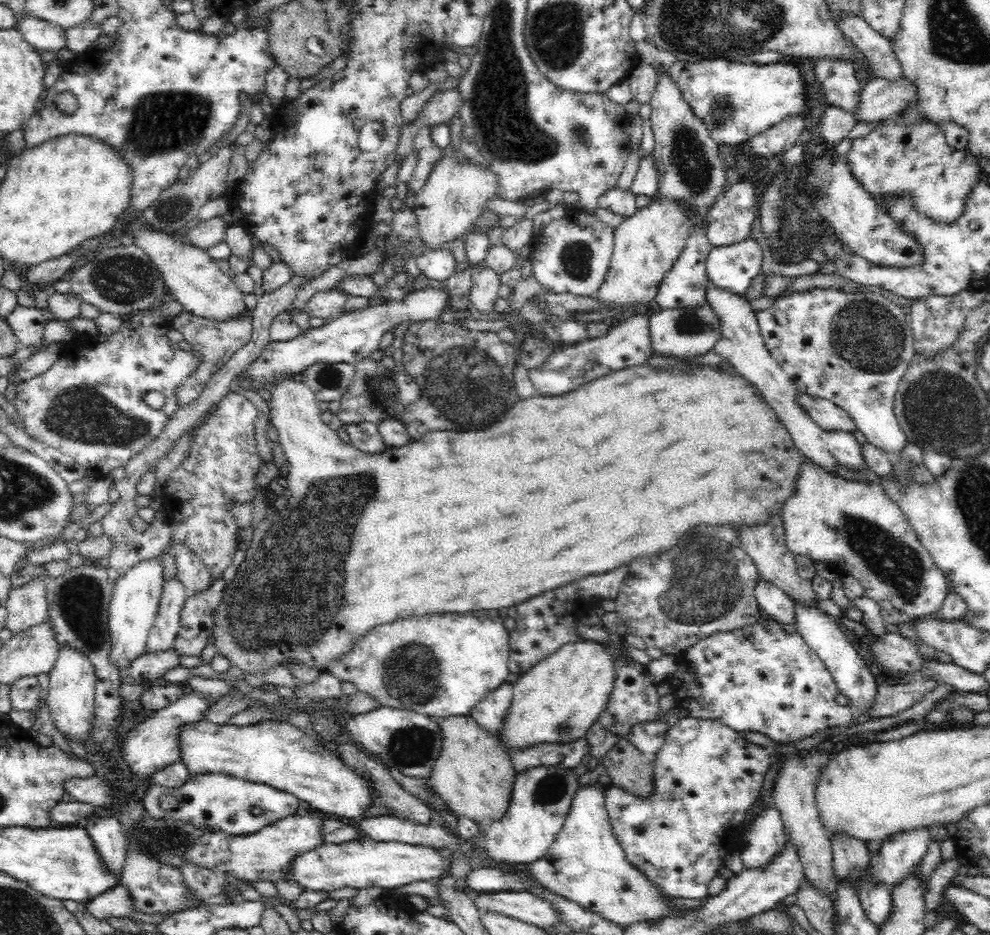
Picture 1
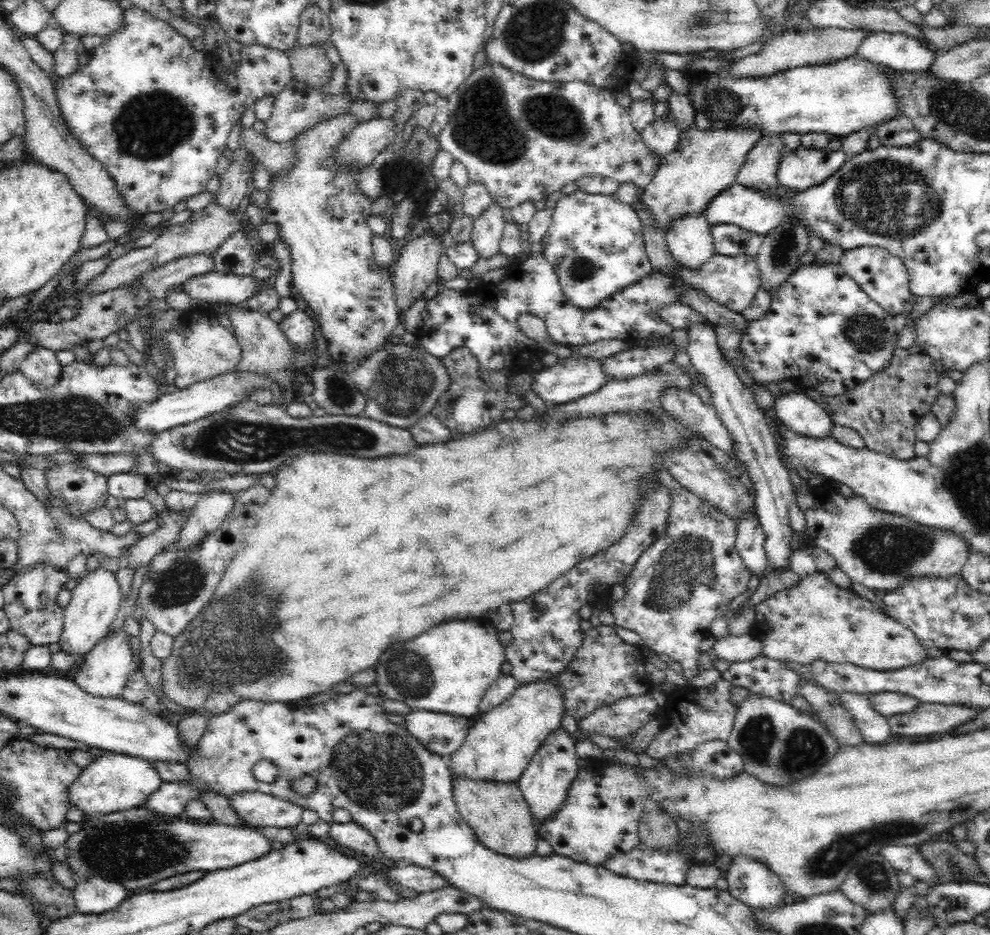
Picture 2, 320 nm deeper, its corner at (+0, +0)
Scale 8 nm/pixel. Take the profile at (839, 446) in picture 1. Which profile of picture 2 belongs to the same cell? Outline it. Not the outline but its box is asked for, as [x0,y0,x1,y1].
[772,392,833,439]

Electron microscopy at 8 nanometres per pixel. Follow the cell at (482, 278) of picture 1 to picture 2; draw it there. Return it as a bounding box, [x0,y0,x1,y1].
[471,201,506,258]

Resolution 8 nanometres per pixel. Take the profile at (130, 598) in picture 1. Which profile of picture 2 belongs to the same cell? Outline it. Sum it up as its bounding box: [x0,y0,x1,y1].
[73,628,133,698]

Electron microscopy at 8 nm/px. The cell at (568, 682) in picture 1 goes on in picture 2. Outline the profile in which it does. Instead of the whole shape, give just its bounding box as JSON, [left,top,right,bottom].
[446,678,564,784]

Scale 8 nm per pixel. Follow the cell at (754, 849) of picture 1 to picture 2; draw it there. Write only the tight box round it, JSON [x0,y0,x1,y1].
[727,855,786,910]

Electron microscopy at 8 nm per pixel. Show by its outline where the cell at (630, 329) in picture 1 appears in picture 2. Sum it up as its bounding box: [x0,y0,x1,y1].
[531,359,607,405]

